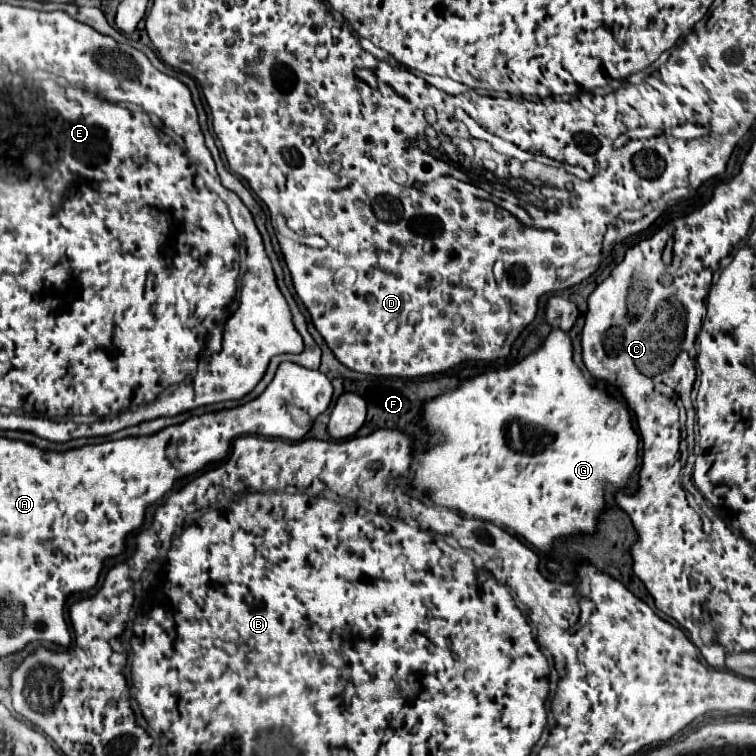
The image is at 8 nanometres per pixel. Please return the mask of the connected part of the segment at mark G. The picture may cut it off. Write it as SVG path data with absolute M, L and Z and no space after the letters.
M553 329L549 333L549 337L543 341L543 345L535 353L525 357L521 363L517 363L517 365L513 365L513 367L509 367L505 371L487 371L477 379L467 379L455 391L443 393L437 399L427 401L425 407L423 407L423 423L427 425L427 429L429 429L429 433L433 437L443 437L443 441L433 441L429 445L429 449L425 451L421 463L415 467L413 485L419 491L429 491L431 499L437 505L457 509L457 511L461 511L461 513L465 513L469 517L477 517L477 519L491 521L491 523L503 525L507 529L513 529L515 533L525 537L529 543L533 543L541 551L549 551L557 537L575 535L575 533L593 533L595 523L597 523L597 515L603 511L603 505L605 505L605 489L609 485L613 489L623 489L627 485L633 469L637 467L639 437L637 437L637 433L635 433L635 429L631 425L627 405L623 401L607 395L601 383L593 385L589 379L585 379L579 373L577 365L573 363L571 337L561 329Z

